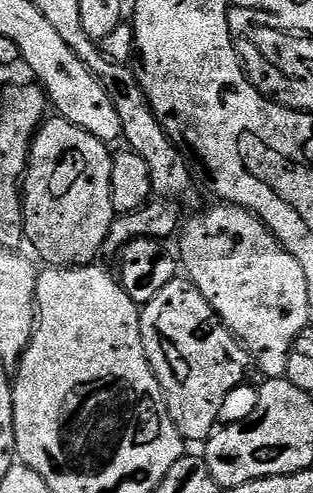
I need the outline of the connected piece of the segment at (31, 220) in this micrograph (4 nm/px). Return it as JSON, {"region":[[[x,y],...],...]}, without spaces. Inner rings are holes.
{"region":[[[60,118],[46,119],[36,138],[33,139],[33,149],[29,155],[29,171],[25,173],[23,181],[23,195],[25,198],[25,240],[33,243],[33,248],[46,261],[46,265],[55,268],[76,268],[78,266],[89,266],[94,263],[97,251],[105,248],[105,239],[113,225],[114,210],[111,202],[111,170],[113,169],[113,156],[108,152],[106,141],[95,138],[87,130],[75,126],[70,120]]]}

